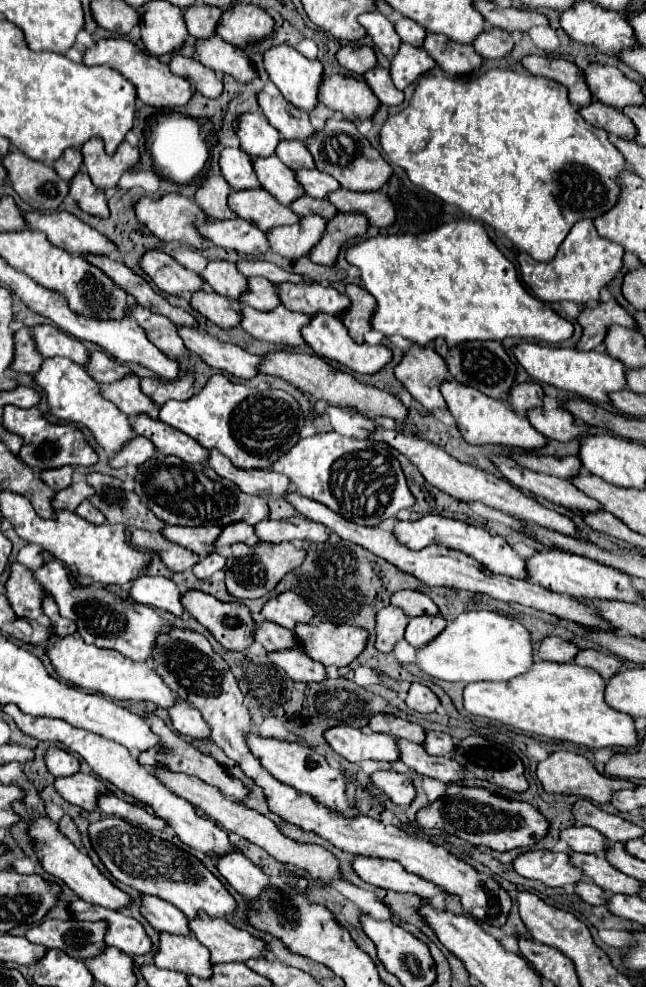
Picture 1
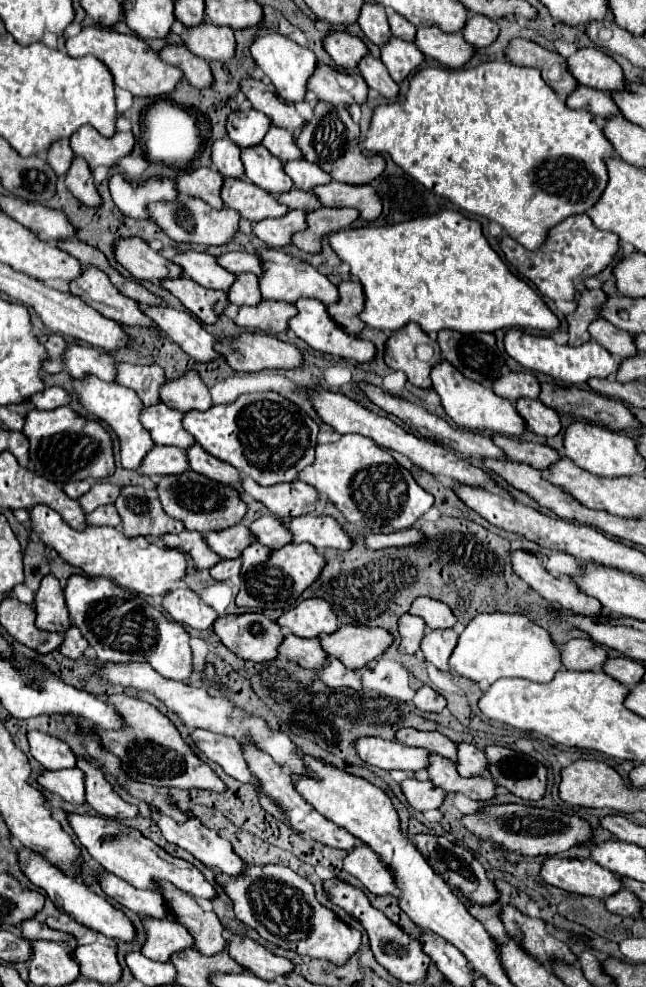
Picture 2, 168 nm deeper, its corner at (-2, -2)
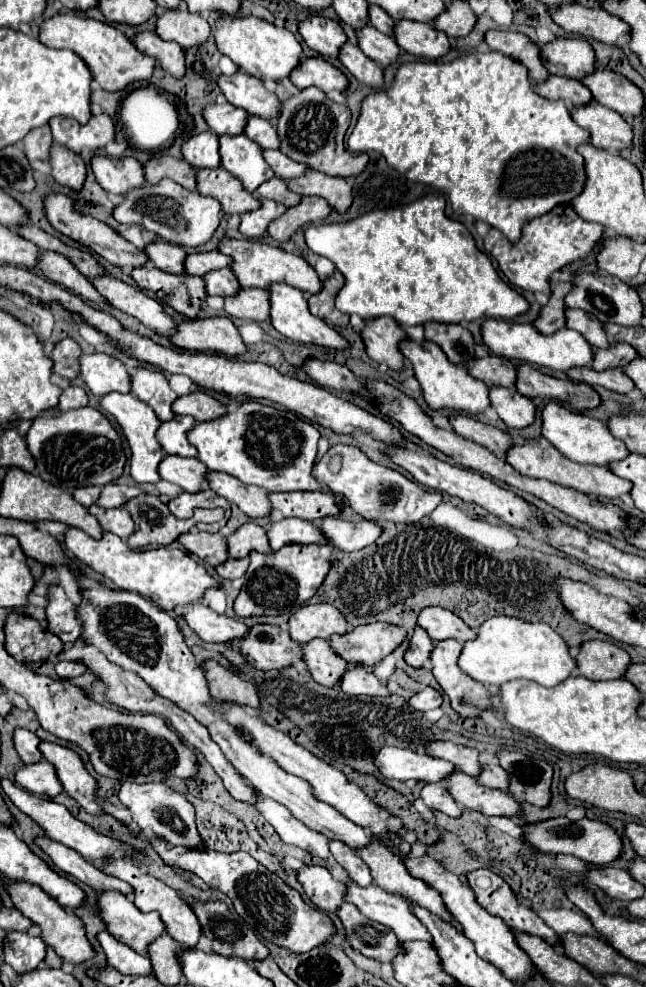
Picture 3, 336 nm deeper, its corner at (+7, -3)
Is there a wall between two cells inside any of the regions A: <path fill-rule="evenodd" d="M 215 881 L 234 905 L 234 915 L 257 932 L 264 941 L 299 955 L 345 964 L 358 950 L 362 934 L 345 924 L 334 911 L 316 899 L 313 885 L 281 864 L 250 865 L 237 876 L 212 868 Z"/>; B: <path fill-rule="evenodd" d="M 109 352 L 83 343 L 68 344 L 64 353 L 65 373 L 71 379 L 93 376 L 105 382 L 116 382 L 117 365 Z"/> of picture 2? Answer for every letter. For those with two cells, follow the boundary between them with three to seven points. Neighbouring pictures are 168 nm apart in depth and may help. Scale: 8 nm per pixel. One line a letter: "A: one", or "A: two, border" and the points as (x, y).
A: one
B: one

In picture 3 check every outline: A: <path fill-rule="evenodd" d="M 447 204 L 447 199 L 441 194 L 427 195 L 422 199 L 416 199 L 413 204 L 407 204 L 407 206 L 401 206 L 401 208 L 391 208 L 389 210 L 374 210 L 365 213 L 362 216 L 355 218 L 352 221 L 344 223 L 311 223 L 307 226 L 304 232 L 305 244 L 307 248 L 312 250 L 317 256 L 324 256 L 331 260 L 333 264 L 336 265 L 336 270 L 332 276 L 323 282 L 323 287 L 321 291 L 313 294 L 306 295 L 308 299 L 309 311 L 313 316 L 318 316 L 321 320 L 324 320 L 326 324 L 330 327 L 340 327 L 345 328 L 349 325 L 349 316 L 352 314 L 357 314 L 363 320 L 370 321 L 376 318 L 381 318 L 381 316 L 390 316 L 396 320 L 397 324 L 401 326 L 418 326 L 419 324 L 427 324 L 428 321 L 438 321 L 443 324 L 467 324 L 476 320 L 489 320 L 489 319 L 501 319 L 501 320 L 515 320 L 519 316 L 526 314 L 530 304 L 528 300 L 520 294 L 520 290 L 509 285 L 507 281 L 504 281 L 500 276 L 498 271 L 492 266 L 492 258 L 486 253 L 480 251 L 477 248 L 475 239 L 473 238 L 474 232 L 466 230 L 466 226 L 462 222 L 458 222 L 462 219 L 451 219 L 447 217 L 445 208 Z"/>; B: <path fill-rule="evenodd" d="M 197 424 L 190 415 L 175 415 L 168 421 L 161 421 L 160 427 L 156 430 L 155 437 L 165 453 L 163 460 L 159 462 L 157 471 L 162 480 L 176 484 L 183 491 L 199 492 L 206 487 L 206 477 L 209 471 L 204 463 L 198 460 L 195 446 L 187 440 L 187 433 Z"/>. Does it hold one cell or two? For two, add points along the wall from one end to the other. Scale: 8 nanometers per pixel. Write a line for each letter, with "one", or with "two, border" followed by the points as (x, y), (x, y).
A: two, border (336, 269), (343, 276), (344, 283), (335, 295), (335, 307), (349, 315)
B: two, border (165, 454), (172, 453), (196, 457)

